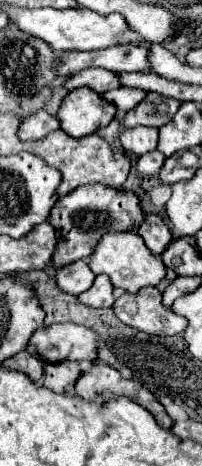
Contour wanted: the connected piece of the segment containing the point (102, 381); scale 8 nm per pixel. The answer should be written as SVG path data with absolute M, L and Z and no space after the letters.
M94 364L92 370L86 370L84 376L80 376L80 380L76 382L76 394L84 400L96 400L98 394L104 392L112 392L116 396L126 396L130 400L134 400L136 404L144 406L148 412L154 414L156 422L170 430L172 428L172 420L166 414L164 406L152 396L152 392L148 388L144 388L142 384L134 382L134 380L126 380L120 376L118 370L114 370L112 366L106 364Z

